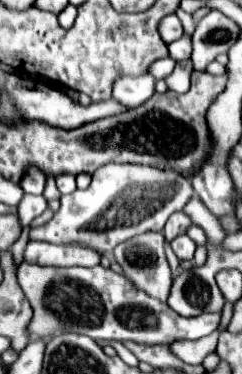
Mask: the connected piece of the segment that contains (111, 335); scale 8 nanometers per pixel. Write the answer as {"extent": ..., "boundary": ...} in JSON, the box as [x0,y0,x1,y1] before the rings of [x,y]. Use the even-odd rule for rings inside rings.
{"extent":[17,262,221,344],"boundary":[[[23,262],[17,270],[17,282],[33,308],[33,318],[27,326],[29,338],[45,338],[45,342],[49,342],[59,332],[73,330],[77,334],[85,334],[93,340],[105,340],[105,342],[133,340],[141,344],[173,344],[177,340],[197,340],[209,336],[221,324],[221,312],[183,318],[177,312],[173,312],[167,304],[161,304],[143,294],[141,290],[137,290],[125,276],[113,272],[111,268],[103,268],[101,264],[91,268],[59,268],[59,266],[39,266]]]}

